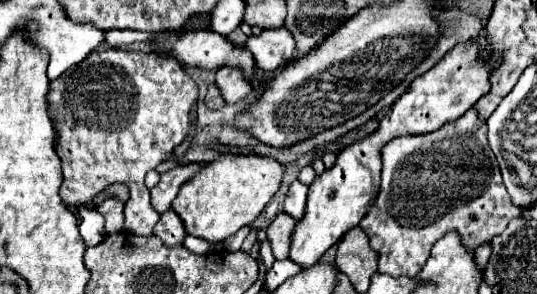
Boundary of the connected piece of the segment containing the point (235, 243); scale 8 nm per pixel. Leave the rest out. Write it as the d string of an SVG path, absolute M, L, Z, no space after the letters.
M245 226L245 228L241 228L237 234L229 236L229 238L223 242L225 250L229 250L229 252L237 252L237 250L241 250L241 244L245 242L245 238L247 238L249 230L251 230L251 228L249 228L249 226Z

